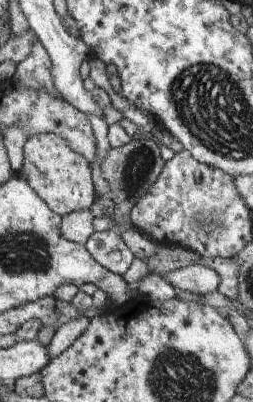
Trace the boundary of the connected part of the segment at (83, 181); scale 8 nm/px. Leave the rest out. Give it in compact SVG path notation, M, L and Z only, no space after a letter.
M54 133L28 137L23 149L23 167L16 176L25 180L52 212L64 216L74 211L89 210L96 197L91 181L91 165L84 155L75 151L66 139Z

